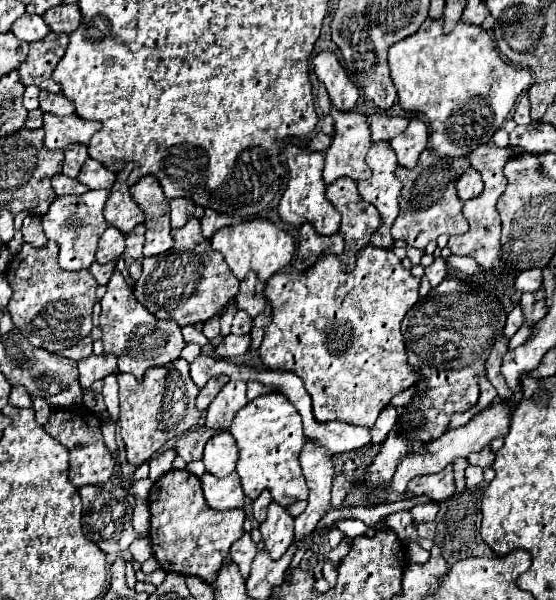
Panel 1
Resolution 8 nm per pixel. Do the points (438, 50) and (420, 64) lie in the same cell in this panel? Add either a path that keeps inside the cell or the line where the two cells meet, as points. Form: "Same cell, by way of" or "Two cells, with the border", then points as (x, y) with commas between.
Same cell, by way of (429, 57)

